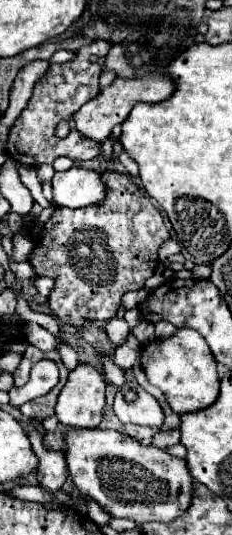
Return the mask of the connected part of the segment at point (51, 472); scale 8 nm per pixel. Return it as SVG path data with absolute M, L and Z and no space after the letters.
M25 421L27 425L27 435L33 445L35 455L39 457L39 469L37 469L37 481L47 493L55 493L61 489L61 485L67 479L67 463L63 451L47 451L41 445L41 435L37 427L31 421Z

